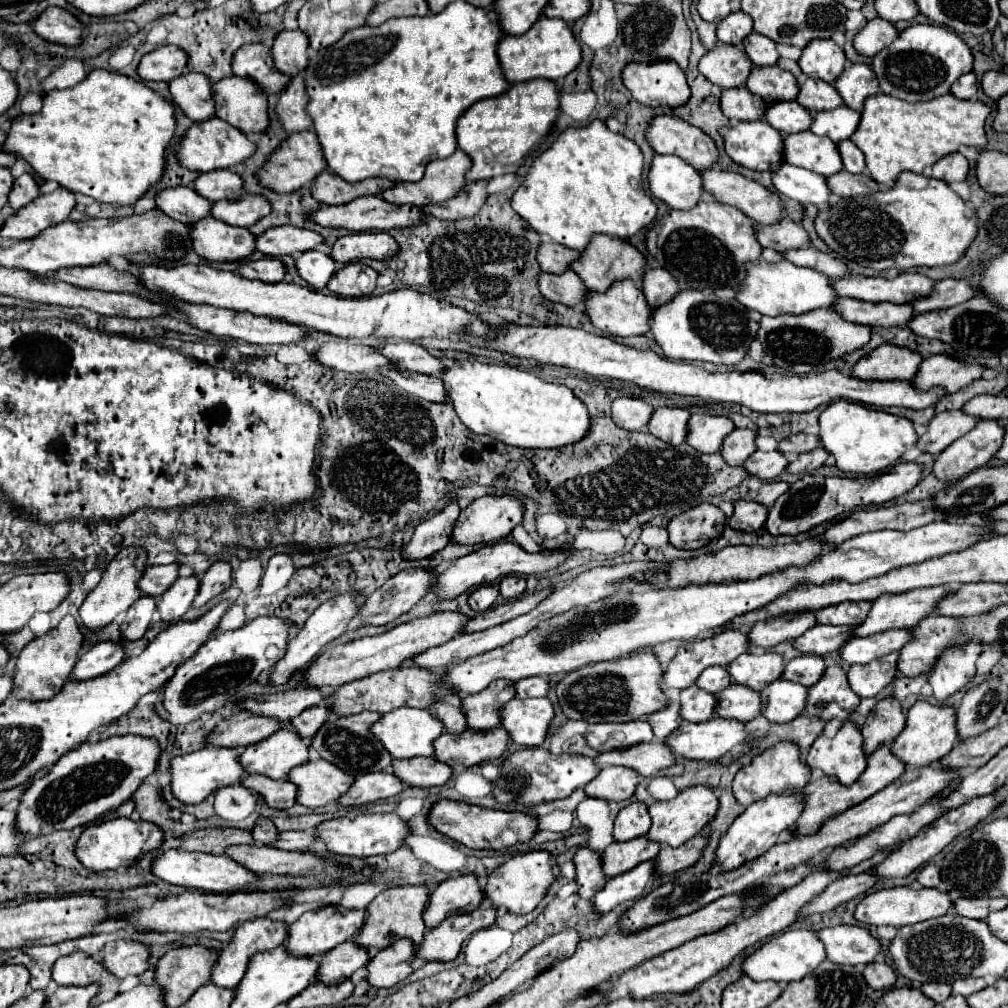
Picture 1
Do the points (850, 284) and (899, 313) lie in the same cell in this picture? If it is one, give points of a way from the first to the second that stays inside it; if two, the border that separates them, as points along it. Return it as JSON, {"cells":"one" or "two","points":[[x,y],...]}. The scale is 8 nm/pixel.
{"cells":"two","points":[[838,297],[856,298],[857,300],[864,300],[867,302],[874,303],[890,302],[902,304],[908,302]]}

